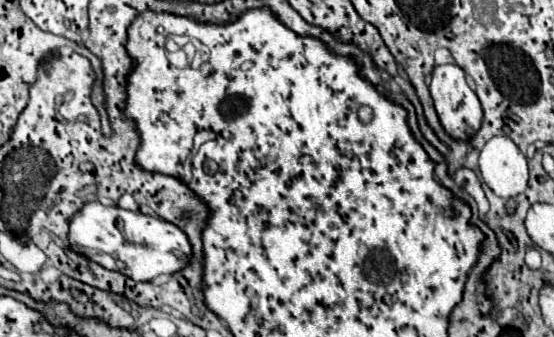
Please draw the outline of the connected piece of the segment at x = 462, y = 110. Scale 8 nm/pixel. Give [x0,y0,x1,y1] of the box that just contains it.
[430,64,482,140]

